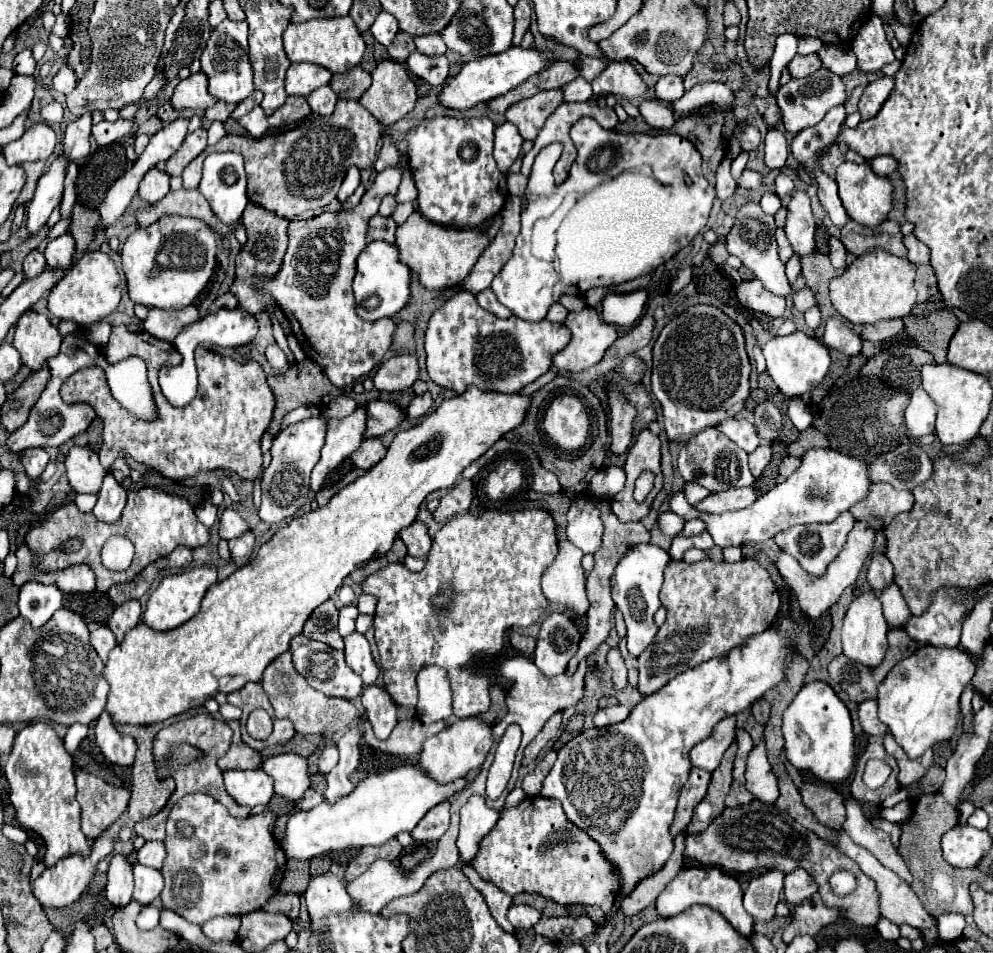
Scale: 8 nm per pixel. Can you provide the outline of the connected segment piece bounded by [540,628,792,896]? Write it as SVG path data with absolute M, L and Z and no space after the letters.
M776 628L756 634L746 642L746 646L734 648L728 658L708 660L676 676L656 694L644 696L624 722L616 722L608 728L584 730L558 752L558 760L546 776L540 796L558 798L564 806L566 818L584 830L592 840L600 842L604 856L618 870L620 896L628 896L640 880L656 874L674 850L674 836L670 826L676 814L678 794L692 770L688 758L690 750L698 742L706 740L722 718L740 714L758 698L762 698L764 692L774 688L784 676L790 652L792 644L786 642Z

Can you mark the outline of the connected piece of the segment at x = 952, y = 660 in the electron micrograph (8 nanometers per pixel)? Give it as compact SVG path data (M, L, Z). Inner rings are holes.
M920 646L912 656L900 660L878 690L878 716L894 734L896 742L910 758L920 758L936 742L950 740L956 734L960 718L960 694L974 676L970 656L960 648Z

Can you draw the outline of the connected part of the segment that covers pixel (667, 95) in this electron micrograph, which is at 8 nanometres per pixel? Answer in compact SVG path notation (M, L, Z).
M662 76L654 88L654 96L662 102L676 102L684 94L680 76Z

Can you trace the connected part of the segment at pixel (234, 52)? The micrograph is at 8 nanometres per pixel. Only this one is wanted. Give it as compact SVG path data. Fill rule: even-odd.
M226 18L220 26L216 26L200 56L200 62L202 62L202 72L208 76L210 94L224 102L232 102L232 104L240 102L230 114L234 120L240 120L256 104L262 102L262 92L254 90L254 86L252 86L252 66L248 60L248 22L246 20L234 22L234 20ZM244 98L248 98L248 100L244 100Z

